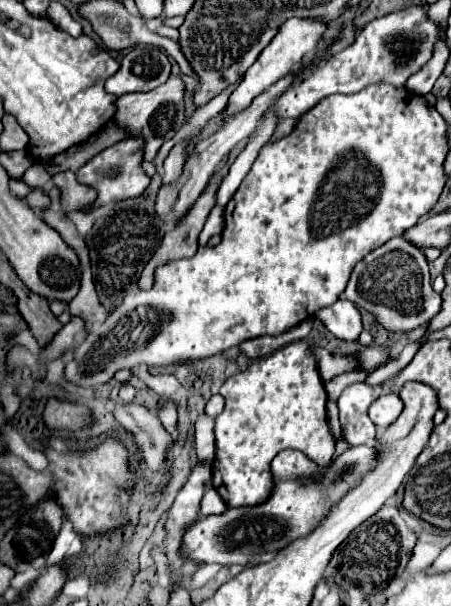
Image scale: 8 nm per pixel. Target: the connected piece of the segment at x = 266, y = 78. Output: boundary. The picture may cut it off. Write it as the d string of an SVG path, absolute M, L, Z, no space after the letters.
M291 18L289 22L285 22L281 26L281 30L277 32L277 38L273 38L273 42L269 42L269 46L255 60L255 64L245 72L239 86L231 92L229 104L221 112L221 122L227 122L233 114L245 110L253 102L253 98L257 98L261 92L265 92L265 88L269 88L271 84L275 84L283 76L287 76L291 70L295 70L295 66L299 66L305 56L313 54L313 50L317 48L317 42L323 36L325 28L327 26L323 22L309 22L309 20L299 20L299 18Z

